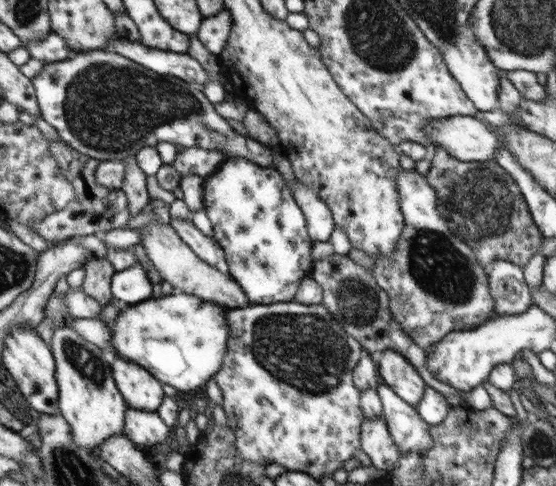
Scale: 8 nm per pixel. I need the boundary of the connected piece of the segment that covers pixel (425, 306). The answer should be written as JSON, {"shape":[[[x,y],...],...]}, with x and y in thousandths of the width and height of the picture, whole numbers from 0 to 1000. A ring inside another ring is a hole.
{"shape":[[[721,348],[714,360],[714,385],[718,391],[719,428],[727,447],[727,469],[721,477],[721,488],[718,490],[718,500],[714,500],[714,510],[696,529],[674,529],[671,531],[674,543],[667,558],[669,568],[674,570],[676,582],[698,605],[701,613],[701,640],[709,650],[707,660],[714,667],[754,714],[761,720],[773,720],[782,706],[790,706],[800,693],[800,689],[817,681],[844,681],[860,675],[865,667],[878,663],[887,656],[888,646],[888,617],[878,586],[878,560],[876,549],[865,545],[858,537],[858,527],[842,502],[833,500],[826,486],[818,484],[808,463],[804,463],[804,453],[797,451],[790,442],[788,432],[788,405],[782,391],[770,377],[770,370],[759,358],[750,356],[746,350],[728,350]]]}

